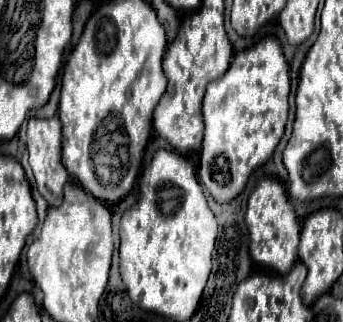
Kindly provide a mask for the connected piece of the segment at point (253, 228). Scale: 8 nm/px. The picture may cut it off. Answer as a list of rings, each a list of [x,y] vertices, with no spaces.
[[[263,179],[249,197],[245,223],[247,223],[247,229],[249,229],[251,257],[257,263],[273,269],[279,275],[289,273],[291,267],[297,261],[297,245],[299,245],[301,227],[299,227],[295,209],[291,205],[289,197],[287,197],[285,185],[275,181],[275,179]]]

